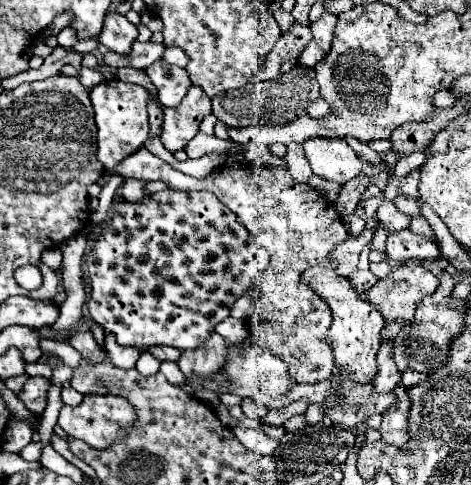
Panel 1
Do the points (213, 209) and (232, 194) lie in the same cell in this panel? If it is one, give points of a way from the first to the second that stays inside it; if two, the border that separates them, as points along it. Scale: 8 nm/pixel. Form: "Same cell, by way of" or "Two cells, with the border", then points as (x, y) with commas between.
Two cells, with the border (170, 189), (182, 191), (206, 190), (212, 192), (229, 210), (232, 210), (238, 216), (240, 223), (243, 224)

